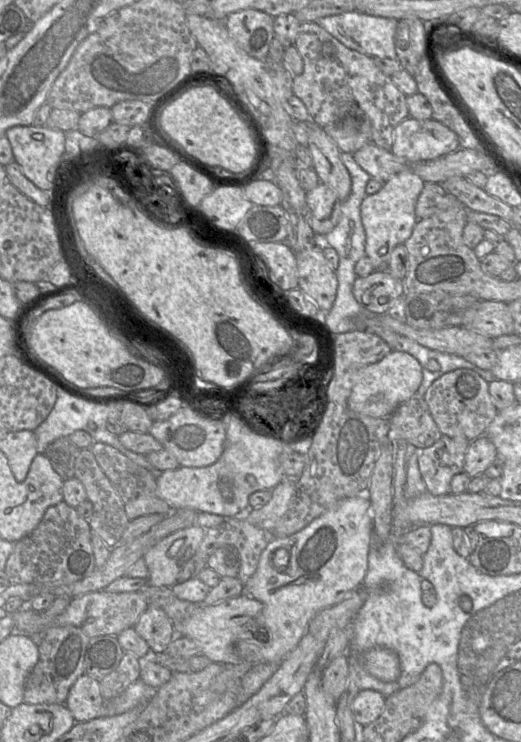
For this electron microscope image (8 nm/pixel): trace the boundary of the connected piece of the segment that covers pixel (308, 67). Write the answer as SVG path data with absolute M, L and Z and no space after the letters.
M302 22L295 42L303 63L302 74L294 76L292 90L305 105L310 120L320 126L333 126L349 116L368 119L372 126L371 142L378 147L391 151L394 142L394 128L410 117L406 96L374 64L373 58L350 50L320 27L316 22Z

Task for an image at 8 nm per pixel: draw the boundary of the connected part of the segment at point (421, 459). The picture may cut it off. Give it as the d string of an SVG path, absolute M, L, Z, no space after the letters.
M442 435L432 446L417 449L419 471L429 493L451 493L452 478L464 472L464 461L470 442L472 441L464 437Z

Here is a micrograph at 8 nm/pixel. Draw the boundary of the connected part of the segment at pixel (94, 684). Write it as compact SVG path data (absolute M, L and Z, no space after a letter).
M84 674L71 687L65 705L77 723L100 717L104 702L100 682Z

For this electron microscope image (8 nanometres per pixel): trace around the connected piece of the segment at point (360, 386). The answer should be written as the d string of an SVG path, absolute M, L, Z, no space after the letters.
M390 351L382 360L370 364L355 374L355 384L347 400L350 410L373 418L390 417L404 402L412 398L423 374L419 361L409 353Z

